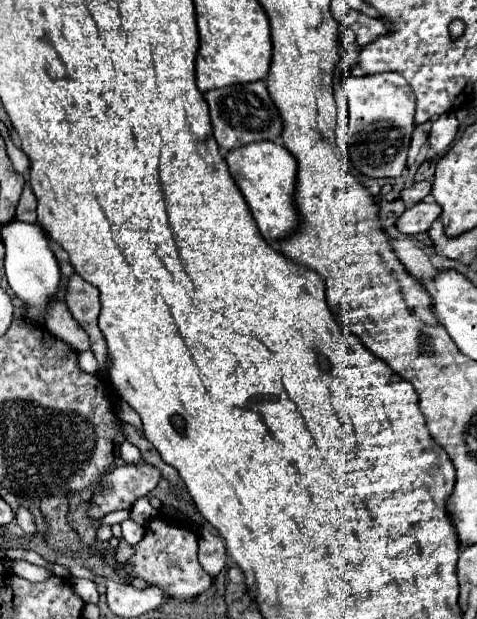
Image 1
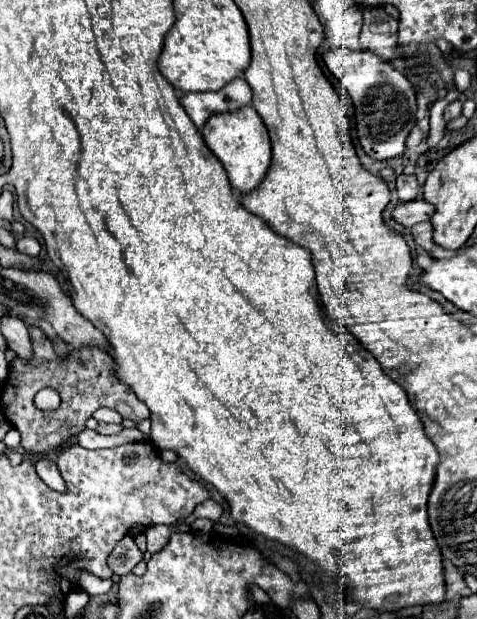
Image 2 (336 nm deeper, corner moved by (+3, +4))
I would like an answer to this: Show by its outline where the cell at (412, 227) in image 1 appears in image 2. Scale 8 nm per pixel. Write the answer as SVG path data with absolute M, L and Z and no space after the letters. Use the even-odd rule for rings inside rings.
M415 199L411 203L401 203L393 209L391 217L401 223L403 227L413 227L415 223L421 223L421 221L429 221L431 215L435 213L433 205L429 205L427 201L423 199Z

